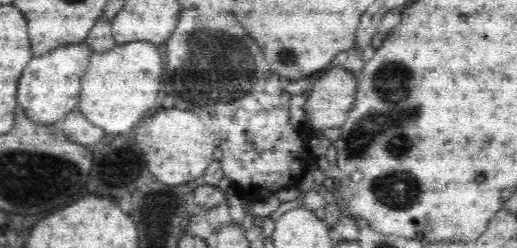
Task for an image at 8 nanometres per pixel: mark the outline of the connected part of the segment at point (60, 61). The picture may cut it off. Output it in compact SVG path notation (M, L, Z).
M85 42L66 44L49 51L46 55L34 57L28 63L26 71L22 73L22 79L18 81L18 105L34 123L56 123L58 119L66 117L72 109L78 107L80 83L76 81L82 79L84 69L90 63L91 54L90 46Z

